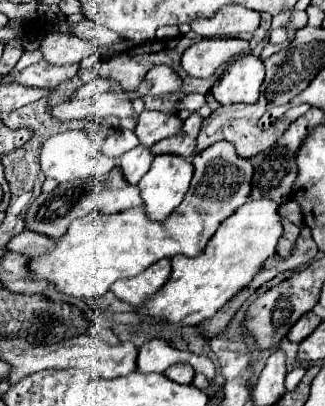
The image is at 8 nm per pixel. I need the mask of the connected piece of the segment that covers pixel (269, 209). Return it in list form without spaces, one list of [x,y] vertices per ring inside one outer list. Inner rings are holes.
[[[262,198],[246,202],[220,224],[200,256],[172,258],[170,280],[146,304],[138,306],[138,312],[152,318],[166,318],[168,324],[174,326],[196,326],[212,318],[230,298],[234,298],[234,294],[242,292],[242,288],[254,280],[268,258],[278,254],[276,246],[284,232],[280,220],[282,216],[278,214],[278,204],[274,204],[274,200]]]

